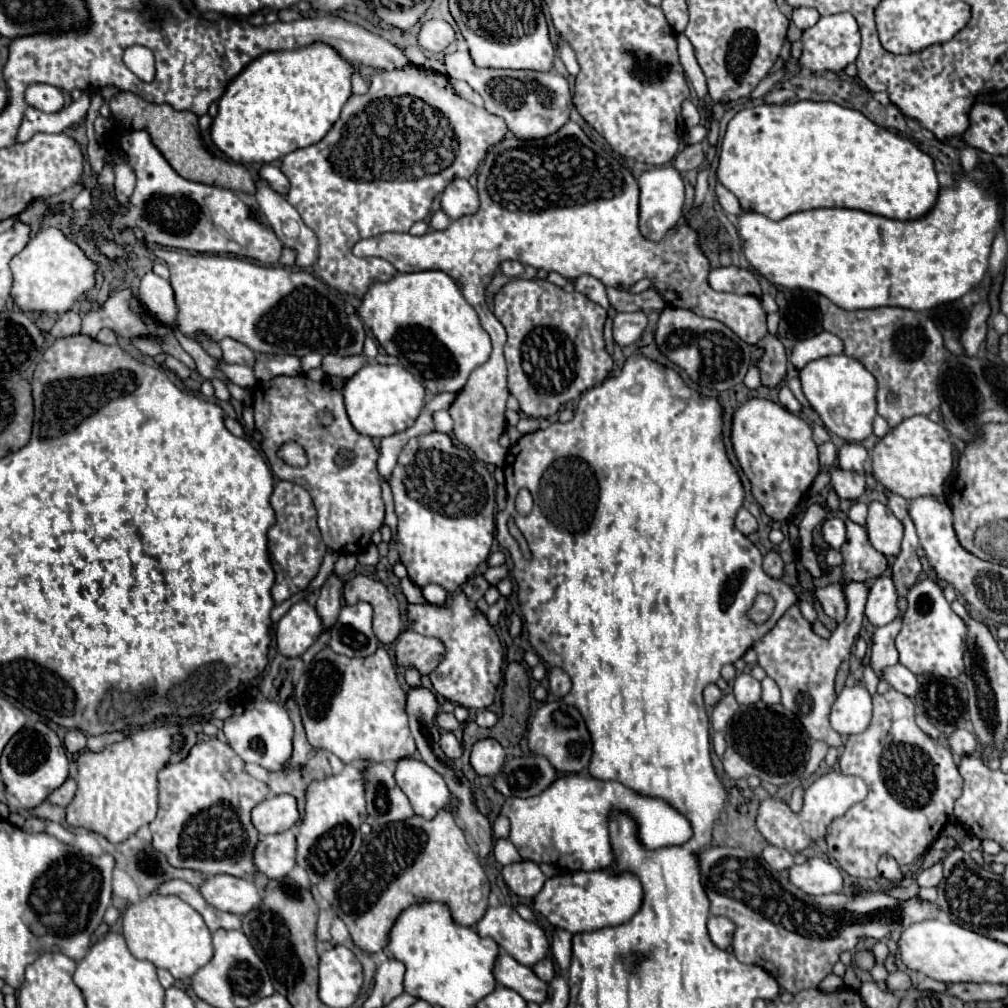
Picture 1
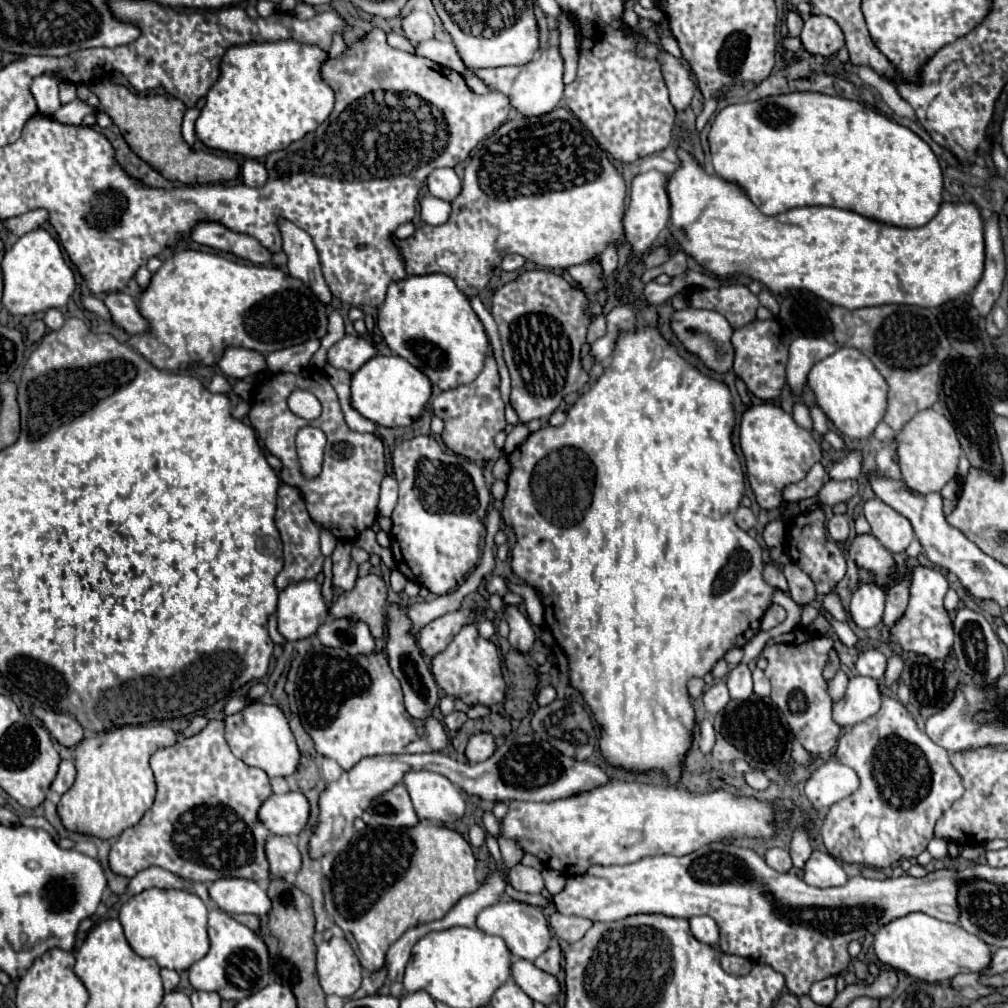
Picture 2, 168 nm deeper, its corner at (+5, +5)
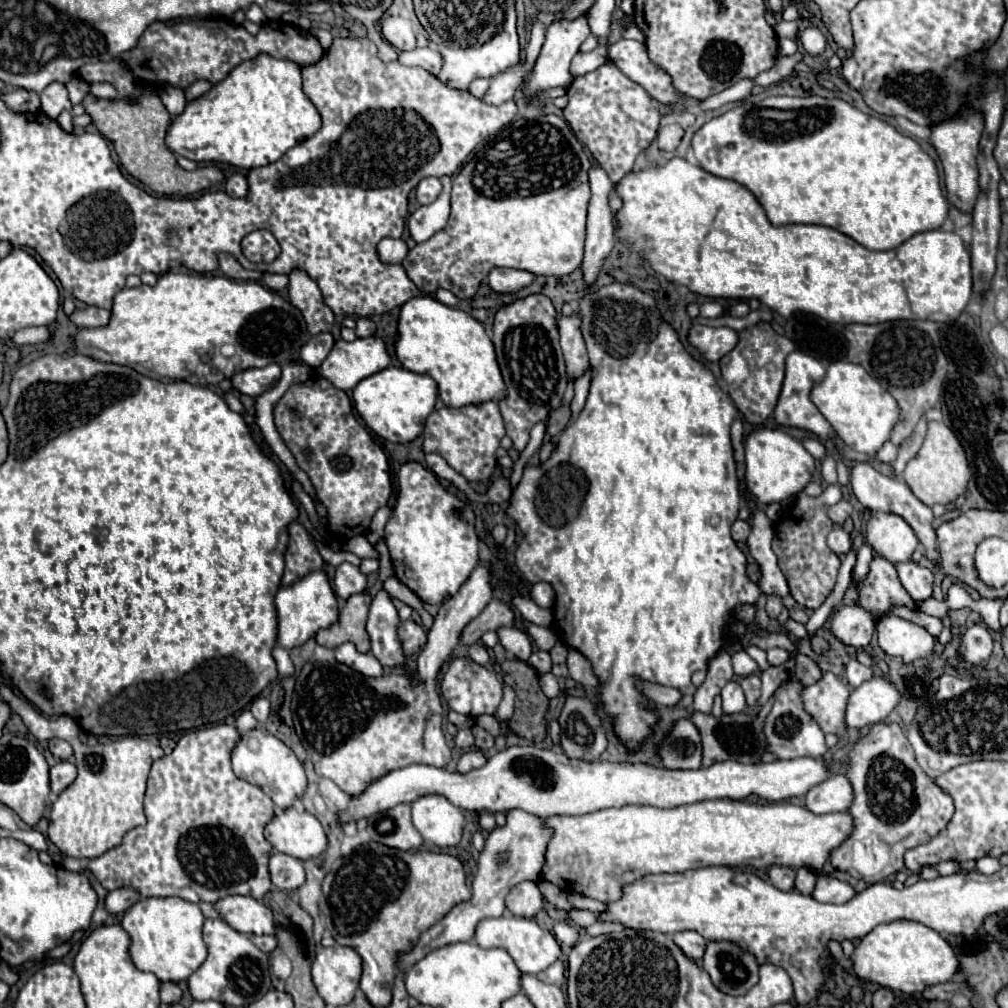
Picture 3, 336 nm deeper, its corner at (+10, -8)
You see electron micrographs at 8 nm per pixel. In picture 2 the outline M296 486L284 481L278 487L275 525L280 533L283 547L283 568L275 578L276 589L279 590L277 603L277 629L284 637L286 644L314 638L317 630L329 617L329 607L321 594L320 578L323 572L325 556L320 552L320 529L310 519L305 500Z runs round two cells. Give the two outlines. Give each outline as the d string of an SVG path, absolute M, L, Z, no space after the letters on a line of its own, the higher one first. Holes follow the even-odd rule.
M284 481L278 487L277 508L275 512L275 525L280 533L283 547L283 568L275 578L276 589L279 591L297 584L302 580L314 580L320 578L323 572L325 556L320 552L320 529L310 519L305 500L300 495L301 491L296 486L290 486Z
M302 580L279 591L277 629L286 644L314 638L317 630L329 617L329 607L321 594L320 580Z

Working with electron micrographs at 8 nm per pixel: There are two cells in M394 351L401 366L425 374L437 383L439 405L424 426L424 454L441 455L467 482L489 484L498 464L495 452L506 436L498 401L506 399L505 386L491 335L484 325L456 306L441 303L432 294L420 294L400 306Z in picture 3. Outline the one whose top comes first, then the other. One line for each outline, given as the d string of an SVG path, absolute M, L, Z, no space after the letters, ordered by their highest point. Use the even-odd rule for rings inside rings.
M420 294L400 306L394 351L401 366L425 374L437 383L441 405L462 408L502 401L507 397L491 335L484 325L456 306L441 303L432 294Z
M487 401L483 405L466 405L462 408L439 405L432 411L424 426L422 450L424 454L441 455L456 474L463 475L467 482L489 484L498 464L495 452L501 439L506 436L504 419L498 402Z

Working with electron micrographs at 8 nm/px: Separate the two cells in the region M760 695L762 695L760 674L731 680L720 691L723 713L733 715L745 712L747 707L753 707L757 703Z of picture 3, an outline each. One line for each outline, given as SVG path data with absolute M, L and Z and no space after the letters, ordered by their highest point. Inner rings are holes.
M753 674L739 679L741 687L745 692L748 707L753 707L757 703L759 696L762 695L762 679L760 674Z
M737 678L727 682L727 685L721 689L720 699L722 700L723 713L726 715L745 712L748 707L745 692Z

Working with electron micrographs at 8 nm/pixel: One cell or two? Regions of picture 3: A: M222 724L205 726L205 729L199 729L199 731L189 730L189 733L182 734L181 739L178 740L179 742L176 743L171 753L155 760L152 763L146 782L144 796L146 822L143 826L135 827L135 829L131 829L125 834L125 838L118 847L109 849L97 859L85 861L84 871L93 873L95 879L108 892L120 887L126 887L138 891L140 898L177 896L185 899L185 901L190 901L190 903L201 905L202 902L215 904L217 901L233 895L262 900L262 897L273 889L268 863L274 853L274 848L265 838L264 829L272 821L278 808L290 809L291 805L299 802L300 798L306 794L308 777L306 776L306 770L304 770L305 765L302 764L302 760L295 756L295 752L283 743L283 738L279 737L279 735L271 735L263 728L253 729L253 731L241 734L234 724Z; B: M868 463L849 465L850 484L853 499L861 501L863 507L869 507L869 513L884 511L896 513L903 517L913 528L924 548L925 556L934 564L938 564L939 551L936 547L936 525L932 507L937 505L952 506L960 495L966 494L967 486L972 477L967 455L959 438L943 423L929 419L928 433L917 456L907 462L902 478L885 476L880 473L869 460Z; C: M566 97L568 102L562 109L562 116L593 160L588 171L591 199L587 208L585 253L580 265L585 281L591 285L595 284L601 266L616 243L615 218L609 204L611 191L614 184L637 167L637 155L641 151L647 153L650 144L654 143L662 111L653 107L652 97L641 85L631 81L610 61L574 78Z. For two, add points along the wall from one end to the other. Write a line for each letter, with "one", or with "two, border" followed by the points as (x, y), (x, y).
A: two, border (242, 734), (230, 752), (231, 769), (240, 778), (258, 786), (277, 808)
B: two, border (901, 479), (922, 502), (931, 508)
C: two, border (593, 161), (606, 172), (607, 177), (613, 184)

